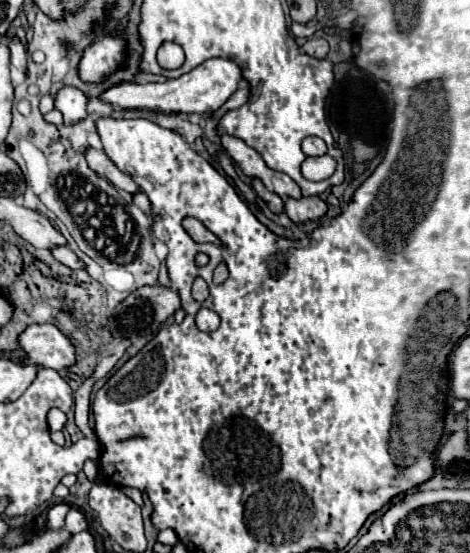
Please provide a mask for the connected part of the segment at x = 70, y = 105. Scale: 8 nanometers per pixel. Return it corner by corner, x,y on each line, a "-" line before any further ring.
63,87
55,95
55,109
65,117
65,123
75,123
87,117
87,97
75,87

